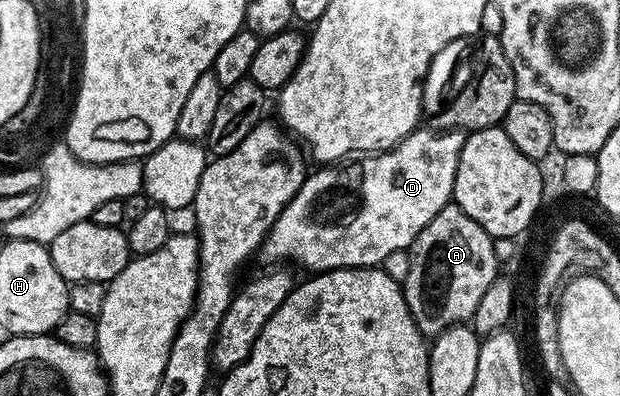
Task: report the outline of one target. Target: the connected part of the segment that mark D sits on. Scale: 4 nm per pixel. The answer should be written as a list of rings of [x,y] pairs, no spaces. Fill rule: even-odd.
[[[416,128],[405,141],[398,142],[387,153],[364,155],[347,163],[317,168],[320,169],[317,173],[309,172],[294,199],[290,199],[268,232],[262,246],[262,257],[272,261],[268,263],[297,261],[312,269],[308,271],[327,271],[376,267],[383,263],[390,251],[408,249],[426,223],[430,223],[430,219],[434,219],[434,215],[452,201],[454,175],[458,171],[458,159],[465,139],[465,134],[460,131],[435,133],[424,128]]]

